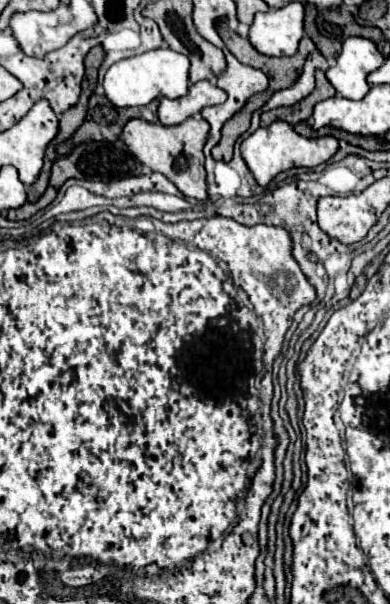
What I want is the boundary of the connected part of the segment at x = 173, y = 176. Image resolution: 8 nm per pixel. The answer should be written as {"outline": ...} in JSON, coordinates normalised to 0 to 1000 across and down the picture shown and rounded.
{"outline":[[[503,187],[482,194],[472,204],[426,210],[415,204],[379,204],[369,197],[333,197],[318,207],[313,230],[328,240],[328,247],[390,283],[405,283],[426,290],[477,326],[523,333],[533,326],[528,320],[528,283],[523,283],[523,253],[518,243],[528,237],[528,224],[538,217],[538,207],[528,197]]]}

